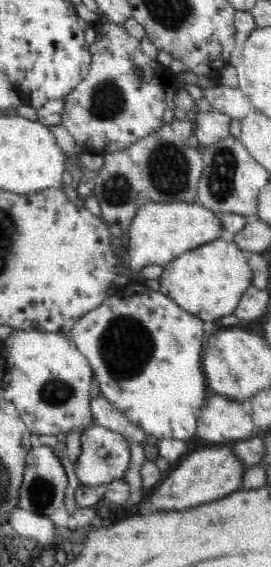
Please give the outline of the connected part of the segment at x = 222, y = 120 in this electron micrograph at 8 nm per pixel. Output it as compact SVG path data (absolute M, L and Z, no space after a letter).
M205 110L192 115L191 118L197 122L194 136L196 143L201 147L208 146L230 135L231 119L229 115Z

